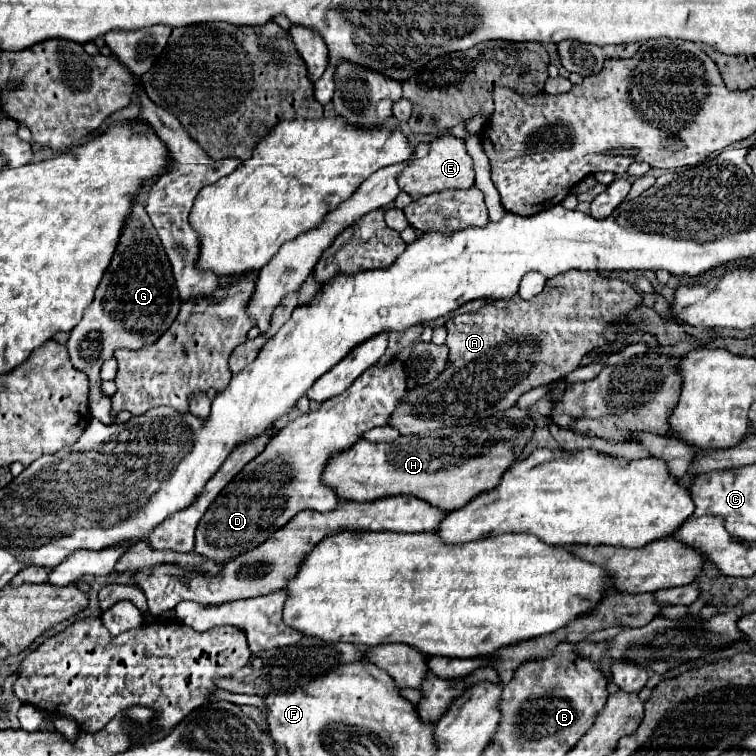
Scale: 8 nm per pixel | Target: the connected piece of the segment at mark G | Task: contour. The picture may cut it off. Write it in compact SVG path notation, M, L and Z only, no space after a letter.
M136 197L122 227L110 267L98 285L96 297L84 311L82 321L74 327L66 343L74 369L88 375L88 397L96 401L104 397L102 389L98 389L98 371L100 365L114 355L114 349L140 349L154 343L176 319L178 309L180 297L170 263L142 201Z

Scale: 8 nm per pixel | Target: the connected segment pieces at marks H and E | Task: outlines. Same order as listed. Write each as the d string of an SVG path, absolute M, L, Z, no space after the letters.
M516 405L506 411L496 411L488 419L480 419L478 423L466 427L444 427L432 431L426 437L408 437L402 435L394 443L370 443L356 441L352 447L330 455L324 471L322 483L334 489L338 499L346 501L374 501L388 495L416 495L420 499L428 499L430 505L436 505L444 511L456 511L472 501L476 495L492 491L506 469L518 459L524 447L530 443L534 433L534 419L526 409L518 409Z
M452 135L436 137L430 143L430 153L426 157L414 159L404 167L404 171L398 175L398 185L412 199L444 189L470 189L474 185L474 169L472 169L472 157L466 153L464 141Z

